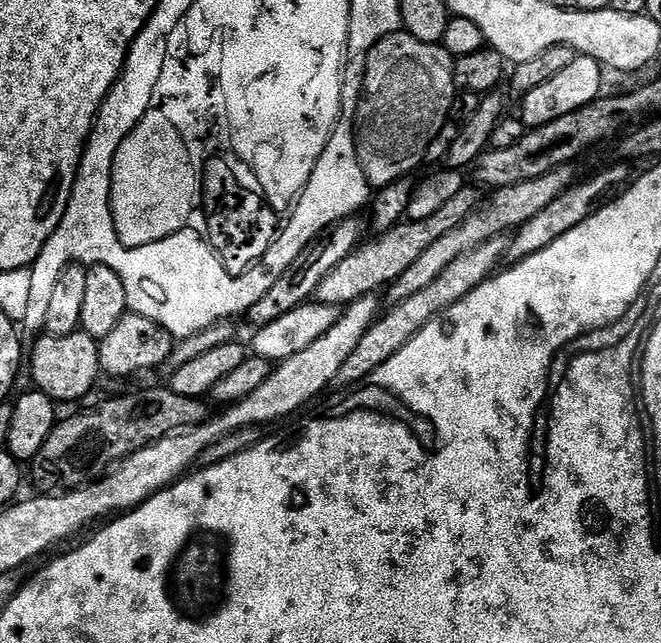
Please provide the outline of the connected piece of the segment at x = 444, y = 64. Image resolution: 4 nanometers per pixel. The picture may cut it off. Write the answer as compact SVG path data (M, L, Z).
M392 30L372 47L366 58L360 99L355 105L358 115L368 117L357 122L354 139L362 174L373 189L379 190L396 180L411 177L411 172L424 159L429 159L434 138L438 138L443 128L449 127L448 115L454 112L456 96L458 100L454 58L440 44L427 44L403 30Z

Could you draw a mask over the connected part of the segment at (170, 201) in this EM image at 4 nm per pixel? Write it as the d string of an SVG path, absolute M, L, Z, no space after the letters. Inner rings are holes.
M150 114L138 122L112 159L112 217L121 247L141 251L140 244L148 248L150 240L158 242L186 230L194 190L190 162L198 158L202 158L200 150L192 148L192 140L182 140L174 118L166 120L162 114Z

